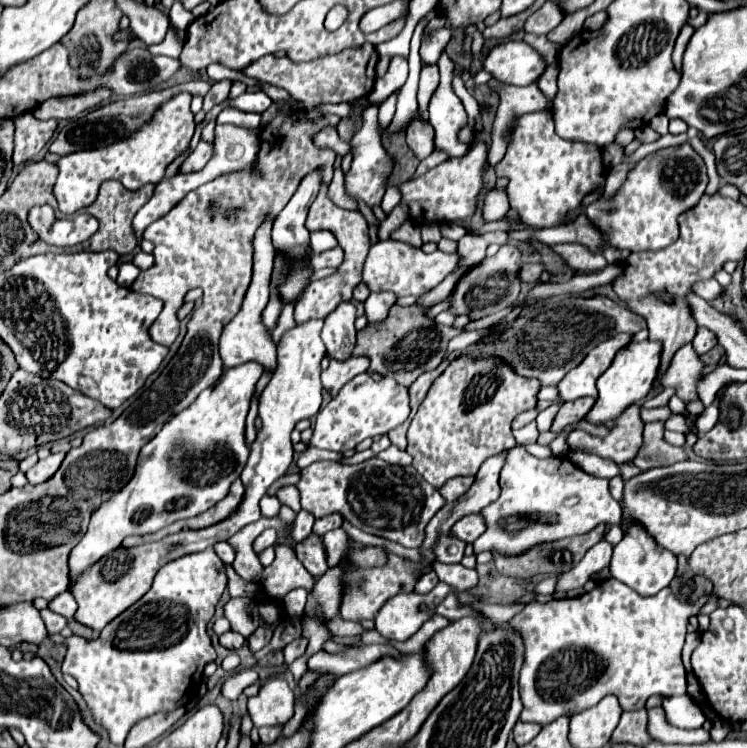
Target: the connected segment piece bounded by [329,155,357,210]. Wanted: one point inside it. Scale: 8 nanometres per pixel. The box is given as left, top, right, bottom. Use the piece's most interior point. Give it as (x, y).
(339, 197)

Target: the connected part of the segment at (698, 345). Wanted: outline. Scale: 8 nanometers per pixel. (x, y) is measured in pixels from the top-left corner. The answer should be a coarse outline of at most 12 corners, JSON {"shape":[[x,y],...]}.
{"shape":[[697,328],[693,350],[703,356],[717,340],[709,330]]}

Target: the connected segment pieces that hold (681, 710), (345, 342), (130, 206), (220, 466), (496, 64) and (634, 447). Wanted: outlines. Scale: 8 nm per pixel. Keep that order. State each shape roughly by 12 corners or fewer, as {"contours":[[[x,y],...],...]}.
{"contours":[[[689,696],[663,698],[675,728],[701,728],[705,714]],[[343,302],[325,318],[321,340],[329,358],[355,346],[355,306]],[[103,182],[87,212],[99,220],[93,238],[77,252],[137,248],[133,216],[151,198],[153,186],[125,190]],[[261,366],[227,368],[91,516],[71,582],[129,534],[193,518],[249,458]],[[503,42],[485,70],[503,84],[529,86],[545,60],[525,42]],[[639,406],[623,410],[605,438],[583,430],[569,434],[569,448],[633,462],[643,448]]]}

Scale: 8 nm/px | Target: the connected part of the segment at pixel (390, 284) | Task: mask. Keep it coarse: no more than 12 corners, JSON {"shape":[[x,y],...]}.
{"shape":[[405,242],[371,246],[371,292],[425,294],[457,268],[457,254]]}

